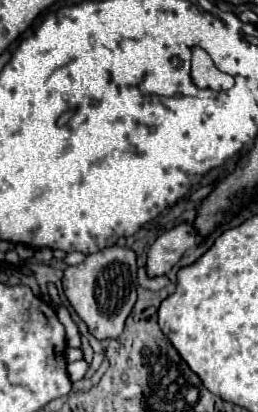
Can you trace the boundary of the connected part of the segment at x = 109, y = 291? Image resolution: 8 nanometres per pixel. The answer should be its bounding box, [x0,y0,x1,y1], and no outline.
[63,247,137,339]

